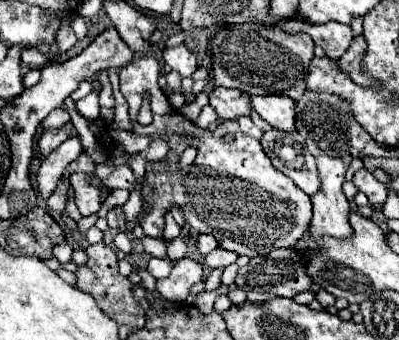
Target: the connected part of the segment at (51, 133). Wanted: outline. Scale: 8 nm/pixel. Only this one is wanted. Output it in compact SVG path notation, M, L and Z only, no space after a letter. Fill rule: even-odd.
M66 123L60 129L44 129L40 139L36 141L36 147L38 147L36 157L40 161L44 161L60 143L64 143L70 137L78 137L78 133L74 133L74 125L72 123Z

